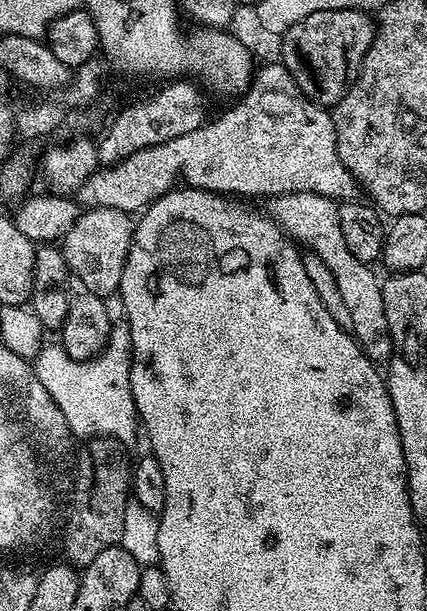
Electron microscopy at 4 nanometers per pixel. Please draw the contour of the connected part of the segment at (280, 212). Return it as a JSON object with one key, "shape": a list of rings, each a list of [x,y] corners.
{"shape":[[[284,192],[281,196],[271,197],[270,204],[272,219],[293,241],[301,249],[318,254],[318,258],[330,266],[330,274],[334,274],[334,282],[338,282],[338,291],[346,302],[346,310],[350,310],[350,331],[362,351],[373,362],[387,361],[394,349],[386,322],[386,306],[382,302],[382,280],[372,273],[369,265],[350,254],[350,246],[346,246],[346,238],[342,238],[340,204],[313,192]]]}

